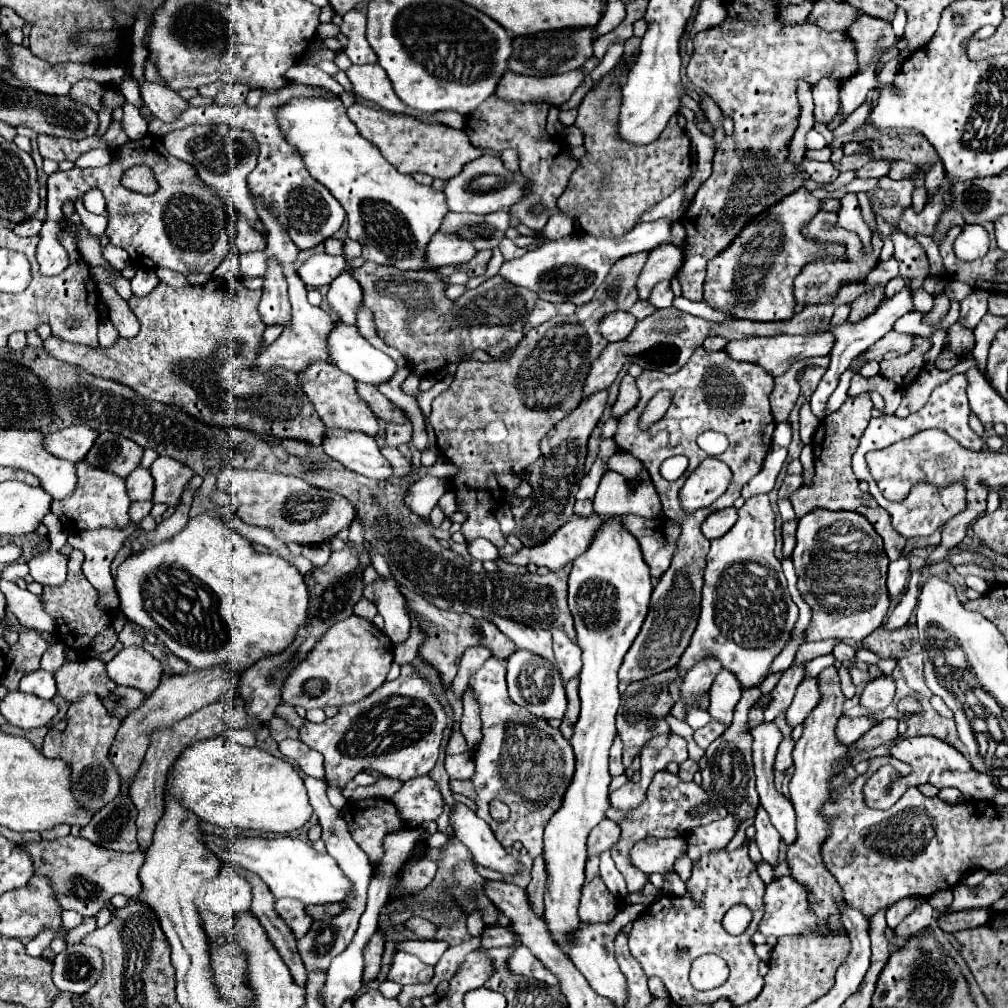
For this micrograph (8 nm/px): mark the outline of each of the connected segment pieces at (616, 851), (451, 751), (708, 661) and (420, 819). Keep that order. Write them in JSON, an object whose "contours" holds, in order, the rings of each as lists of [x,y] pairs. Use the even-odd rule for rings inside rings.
{"contours":[[[[666,769],[654,775],[654,779],[652,779],[652,783],[648,787],[646,801],[642,803],[640,811],[636,811],[636,815],[632,815],[632,819],[628,819],[628,823],[618,823],[620,829],[622,829],[622,835],[620,835],[620,841],[616,843],[616,847],[612,847],[612,851],[610,851],[618,871],[626,879],[628,893],[640,893],[644,889],[644,885],[650,881],[648,875],[642,873],[640,869],[636,869],[632,865],[632,861],[630,861],[630,849],[638,841],[642,841],[646,837],[680,837],[680,835],[688,835],[692,829],[702,827],[704,823],[710,823],[710,821],[716,821],[716,819],[724,819],[728,815],[724,809],[714,809],[702,819],[688,817],[688,811],[692,807],[696,807],[698,803],[702,803],[702,801],[704,801],[704,789],[700,785],[696,785],[694,781],[692,783],[684,783],[678,775],[672,775]]],[[[454,731],[452,737],[450,737],[450,741],[448,741],[446,753],[448,755],[458,755],[458,753],[464,753],[464,751],[468,751],[466,749],[466,741],[464,741],[464,737],[462,737],[460,731]]],[[[706,657],[704,661],[696,663],[696,667],[692,667],[684,679],[682,679],[682,685],[680,685],[680,691],[682,691],[682,697],[692,697],[696,699],[698,695],[702,695],[704,691],[710,689],[714,677],[722,671],[722,663],[718,659],[712,659],[712,657]]],[[[428,775],[406,781],[391,801],[402,813],[402,819],[412,827],[420,827],[426,821],[436,821],[444,809],[440,787]]]]}

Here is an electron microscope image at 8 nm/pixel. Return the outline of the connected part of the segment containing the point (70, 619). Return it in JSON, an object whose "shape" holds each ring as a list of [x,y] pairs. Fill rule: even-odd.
{"shape":[[[74,549],[68,561],[66,583],[60,587],[44,587],[44,593],[42,593],[44,607],[54,617],[62,641],[74,651],[86,651],[90,647],[90,639],[94,639],[96,633],[100,633],[110,623],[110,617],[104,615],[100,609],[96,609],[96,589],[84,577],[82,561],[84,561],[82,551]]]}

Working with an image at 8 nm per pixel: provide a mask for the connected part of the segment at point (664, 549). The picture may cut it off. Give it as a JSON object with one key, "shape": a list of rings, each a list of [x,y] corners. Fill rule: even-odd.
{"shape":[[[622,515],[618,519],[628,529],[628,533],[636,537],[644,561],[650,567],[650,575],[658,579],[672,563],[680,527],[666,517],[644,519],[638,515]]]}

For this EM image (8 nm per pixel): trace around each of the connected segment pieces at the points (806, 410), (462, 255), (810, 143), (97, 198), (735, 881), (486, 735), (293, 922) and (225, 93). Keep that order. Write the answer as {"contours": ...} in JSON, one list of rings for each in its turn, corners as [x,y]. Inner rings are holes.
{"contours":[[[[804,403],[800,409],[800,437],[802,442],[812,444],[812,439],[820,421],[814,416],[810,409],[810,403]]],[[[436,233],[426,245],[424,259],[428,261],[428,267],[442,267],[466,263],[468,259],[472,259],[472,255],[476,255],[476,249],[464,239]]],[[[810,129],[806,135],[806,149],[822,149],[826,147],[826,139],[816,129]]],[[[88,191],[88,195],[84,195],[84,207],[90,213],[102,215],[106,209],[104,209],[104,197],[100,195],[100,191]]],[[[746,843],[730,853],[724,849],[716,855],[704,855],[704,859],[694,863],[686,887],[688,887],[688,895],[660,897],[658,903],[652,903],[652,907],[648,907],[644,915],[640,915],[640,919],[634,921],[632,933],[628,935],[630,953],[638,959],[646,977],[660,977],[664,981],[670,999],[678,1007],[712,1005],[722,997],[728,999],[734,1007],[754,1001],[764,987],[764,979],[758,973],[760,959],[754,953],[752,935],[756,933],[756,925],[764,913],[762,897],[766,885],[758,877],[756,865],[748,857]],[[738,903],[744,903],[752,911],[752,921],[742,935],[730,935],[722,927],[722,917],[730,907]],[[680,947],[688,949],[688,955],[684,959],[676,957],[676,949]],[[706,953],[720,955],[730,969],[728,981],[722,987],[716,987],[714,991],[698,991],[688,981],[692,961]]],[[[490,657],[472,675],[470,685],[482,707],[482,743],[474,753],[476,773],[470,779],[478,793],[476,813],[492,827],[502,845],[512,847],[514,841],[520,841],[530,857],[538,857],[544,847],[544,827],[562,807],[564,793],[574,777],[576,759],[572,745],[560,735],[560,729],[550,727],[546,721],[528,715],[524,707],[512,703],[506,689],[506,665],[498,663],[498,659]],[[492,799],[500,799],[510,807],[510,819],[506,823],[490,817],[488,805]]],[[[278,899],[276,901],[276,913],[284,919],[284,923],[292,929],[294,939],[300,939],[308,933],[312,919],[306,915],[304,905],[296,899]]],[[[226,85],[215,98],[219,105],[243,104],[246,101],[250,88],[247,85]]]]}

